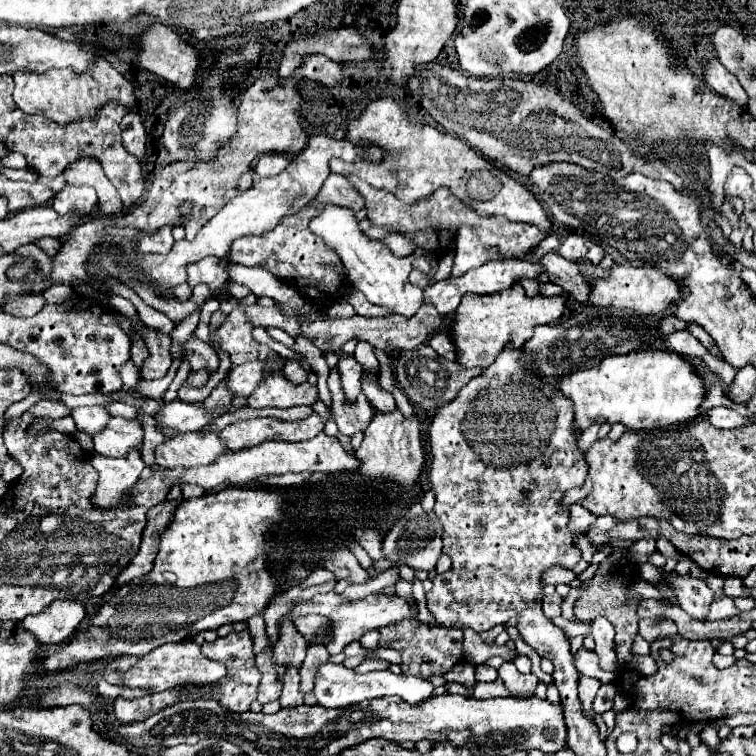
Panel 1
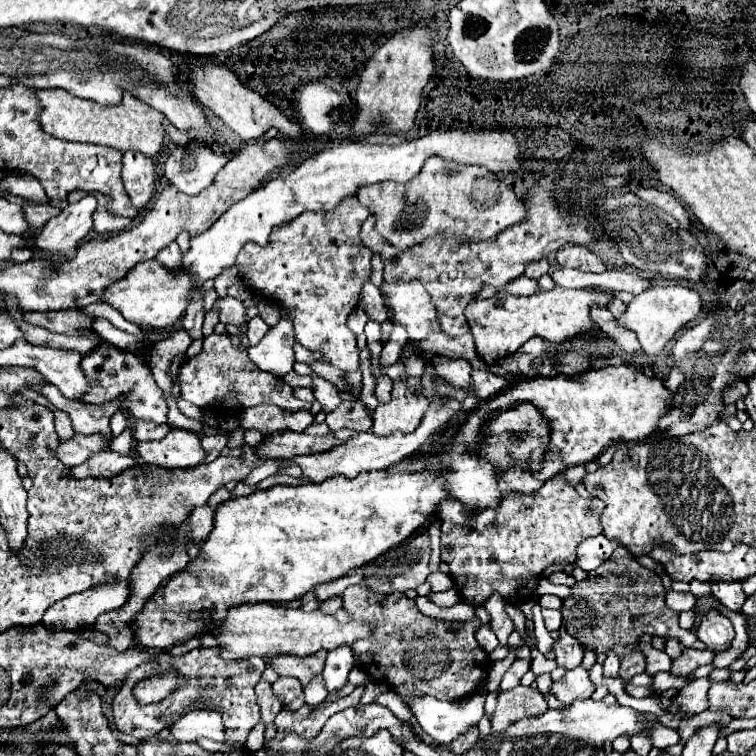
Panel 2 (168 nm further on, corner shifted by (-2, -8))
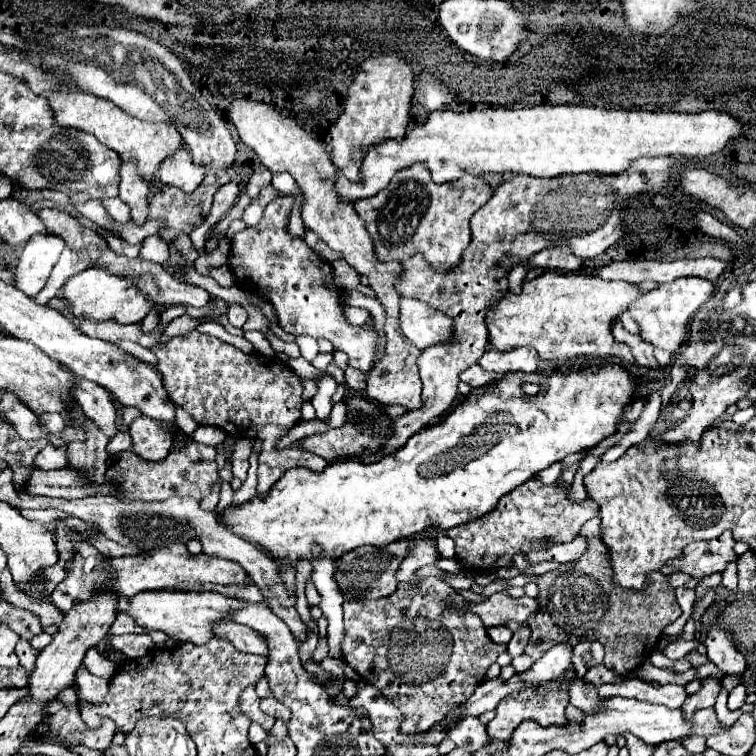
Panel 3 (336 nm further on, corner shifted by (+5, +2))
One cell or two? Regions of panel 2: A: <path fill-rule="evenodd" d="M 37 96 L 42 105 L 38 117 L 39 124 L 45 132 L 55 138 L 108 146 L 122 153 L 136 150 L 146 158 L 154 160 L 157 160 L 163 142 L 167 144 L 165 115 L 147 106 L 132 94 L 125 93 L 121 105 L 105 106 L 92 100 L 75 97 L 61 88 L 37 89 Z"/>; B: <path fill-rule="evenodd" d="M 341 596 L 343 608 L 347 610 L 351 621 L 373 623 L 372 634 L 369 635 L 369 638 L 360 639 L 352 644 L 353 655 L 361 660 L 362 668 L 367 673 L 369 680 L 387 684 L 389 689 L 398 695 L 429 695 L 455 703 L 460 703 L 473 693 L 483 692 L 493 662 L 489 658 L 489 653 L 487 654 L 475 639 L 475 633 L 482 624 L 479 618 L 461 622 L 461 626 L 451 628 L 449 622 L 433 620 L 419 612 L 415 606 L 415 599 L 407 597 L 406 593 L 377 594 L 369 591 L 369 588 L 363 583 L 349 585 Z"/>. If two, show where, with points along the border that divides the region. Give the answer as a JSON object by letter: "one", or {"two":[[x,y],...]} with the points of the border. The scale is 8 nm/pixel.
{"A":"one","B":"one"}

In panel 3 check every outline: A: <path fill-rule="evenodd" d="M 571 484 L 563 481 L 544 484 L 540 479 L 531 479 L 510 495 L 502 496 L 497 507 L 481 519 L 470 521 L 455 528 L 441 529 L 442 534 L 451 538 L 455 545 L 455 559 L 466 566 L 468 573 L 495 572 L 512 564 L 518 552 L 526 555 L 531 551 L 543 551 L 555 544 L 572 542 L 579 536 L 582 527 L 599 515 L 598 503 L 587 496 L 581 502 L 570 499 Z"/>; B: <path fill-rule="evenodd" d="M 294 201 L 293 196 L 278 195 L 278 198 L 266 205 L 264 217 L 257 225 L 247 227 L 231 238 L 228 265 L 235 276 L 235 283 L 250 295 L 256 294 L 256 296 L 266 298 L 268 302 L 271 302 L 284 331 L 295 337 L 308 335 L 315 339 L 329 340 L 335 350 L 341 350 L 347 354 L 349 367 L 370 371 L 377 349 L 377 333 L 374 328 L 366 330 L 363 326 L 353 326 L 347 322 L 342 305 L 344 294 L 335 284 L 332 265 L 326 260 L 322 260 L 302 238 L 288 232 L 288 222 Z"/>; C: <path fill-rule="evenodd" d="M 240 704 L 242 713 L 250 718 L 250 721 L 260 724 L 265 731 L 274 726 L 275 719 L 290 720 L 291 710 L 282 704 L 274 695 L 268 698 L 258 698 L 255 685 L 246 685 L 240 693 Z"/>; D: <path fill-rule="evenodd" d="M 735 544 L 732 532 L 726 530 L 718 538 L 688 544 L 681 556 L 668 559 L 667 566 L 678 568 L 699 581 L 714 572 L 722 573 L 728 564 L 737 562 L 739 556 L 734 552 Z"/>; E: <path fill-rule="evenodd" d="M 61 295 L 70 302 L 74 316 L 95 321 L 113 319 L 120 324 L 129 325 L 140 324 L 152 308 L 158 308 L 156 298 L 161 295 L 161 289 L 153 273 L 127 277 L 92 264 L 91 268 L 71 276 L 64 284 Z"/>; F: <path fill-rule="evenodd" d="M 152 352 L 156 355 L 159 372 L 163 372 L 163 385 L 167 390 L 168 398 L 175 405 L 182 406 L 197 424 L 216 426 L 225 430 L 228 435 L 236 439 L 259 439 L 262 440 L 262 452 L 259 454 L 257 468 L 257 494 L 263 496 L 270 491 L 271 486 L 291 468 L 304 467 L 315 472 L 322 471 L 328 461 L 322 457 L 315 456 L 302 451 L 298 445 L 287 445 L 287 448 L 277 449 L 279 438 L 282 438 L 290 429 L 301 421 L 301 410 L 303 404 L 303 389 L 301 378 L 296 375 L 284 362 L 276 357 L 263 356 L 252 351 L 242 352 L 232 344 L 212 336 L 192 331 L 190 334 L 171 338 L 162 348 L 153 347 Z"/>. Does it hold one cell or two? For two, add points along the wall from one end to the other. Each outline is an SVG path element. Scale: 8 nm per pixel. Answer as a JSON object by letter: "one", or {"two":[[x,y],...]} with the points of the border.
{"A":"one","B":"one","C":{"two":[[261,700],[259,707],[274,719]]},"D":"one","E":"one","F":"one"}

